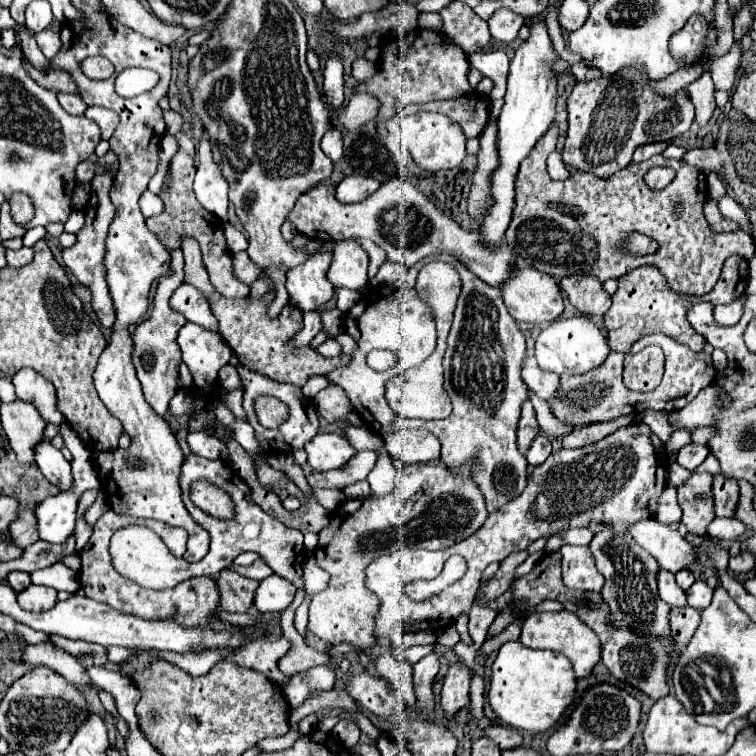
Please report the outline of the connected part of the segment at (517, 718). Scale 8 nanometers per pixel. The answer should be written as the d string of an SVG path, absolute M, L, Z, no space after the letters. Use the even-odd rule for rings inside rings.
M507 642L499 648L491 670L489 704L507 726L529 732L549 730L573 702L575 674L571 662L559 652L531 650L521 642Z

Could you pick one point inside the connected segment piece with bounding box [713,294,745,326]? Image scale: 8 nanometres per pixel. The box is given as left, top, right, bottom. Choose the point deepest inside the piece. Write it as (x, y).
(726, 315)

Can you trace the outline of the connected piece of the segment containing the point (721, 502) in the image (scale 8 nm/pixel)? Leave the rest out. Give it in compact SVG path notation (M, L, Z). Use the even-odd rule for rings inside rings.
M717 474L713 480L713 496L715 496L715 514L733 518L739 504L737 480L723 478L721 474Z

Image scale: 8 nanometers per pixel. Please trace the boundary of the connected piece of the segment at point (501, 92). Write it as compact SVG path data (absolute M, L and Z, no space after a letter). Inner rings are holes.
M479 51L469 55L469 62L483 76L491 78L495 82L495 88L491 92L491 98L503 98L505 96L505 84L507 84L507 72L509 72L509 58L505 52Z

